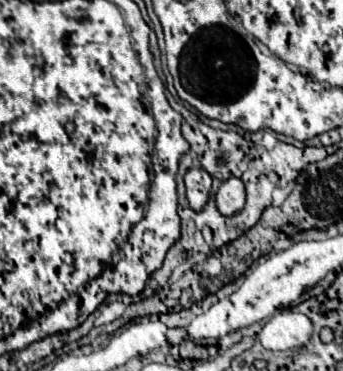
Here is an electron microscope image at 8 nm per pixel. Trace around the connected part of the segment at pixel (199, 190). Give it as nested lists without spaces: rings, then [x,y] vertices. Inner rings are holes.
[[[195,166],[185,174],[185,188],[187,188],[187,202],[189,202],[191,210],[199,212],[199,210],[203,210],[203,206],[209,198],[211,176],[205,170]]]

